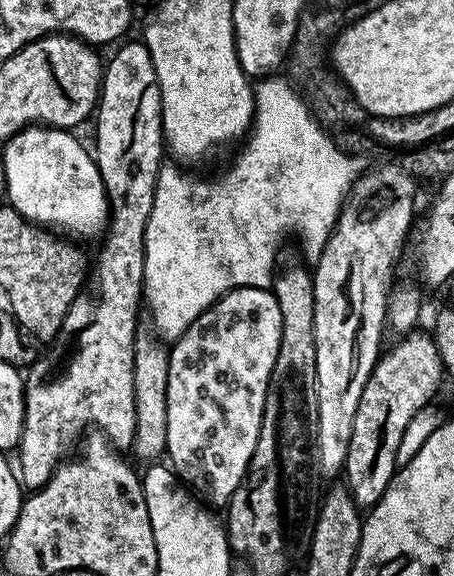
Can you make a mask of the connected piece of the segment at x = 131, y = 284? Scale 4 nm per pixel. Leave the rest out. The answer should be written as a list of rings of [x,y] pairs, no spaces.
[[[123,41],[117,47],[119,50],[111,56],[110,62],[108,58],[108,61],[105,63],[102,71],[102,93],[96,107],[96,119],[98,118],[98,154],[96,150],[96,161],[98,163],[98,171],[102,177],[102,183],[106,189],[106,201],[110,204],[110,213],[108,215],[108,229],[101,239],[101,241],[103,240],[102,247],[98,250],[98,263],[95,264],[94,268],[92,266],[92,276],[94,272],[94,293],[88,295],[87,298],[79,296],[75,299],[71,307],[68,308],[66,319],[59,330],[59,334],[54,338],[52,345],[49,347],[51,350],[30,371],[25,371],[24,374],[26,415],[24,416],[24,424],[22,425],[22,439],[20,439],[16,447],[16,455],[18,454],[18,462],[16,458],[16,470],[20,475],[21,485],[30,492],[41,488],[54,475],[55,465],[59,461],[58,454],[64,453],[65,450],[71,449],[70,451],[73,451],[76,443],[83,437],[84,432],[89,431],[91,428],[97,428],[101,433],[105,434],[110,440],[110,445],[119,451],[129,451],[134,445],[134,433],[136,432],[136,412],[134,411],[134,340],[140,333],[140,327],[138,327],[138,309],[143,309],[144,306],[144,287],[142,281],[146,275],[144,272],[146,225],[148,224],[148,216],[152,212],[158,171],[164,165],[164,159],[162,159],[162,150],[164,154],[164,135],[162,133],[162,97],[160,96],[160,84],[156,80],[156,68],[152,64],[152,56],[148,52],[145,41],[125,42]]]

